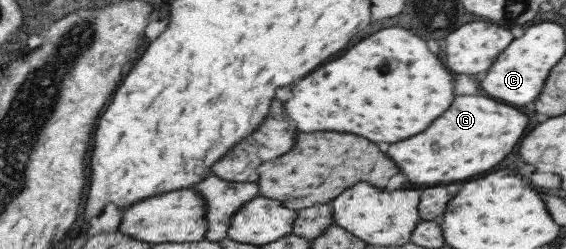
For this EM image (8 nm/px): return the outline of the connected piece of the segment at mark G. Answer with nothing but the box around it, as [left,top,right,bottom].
[387,95,527,185]

